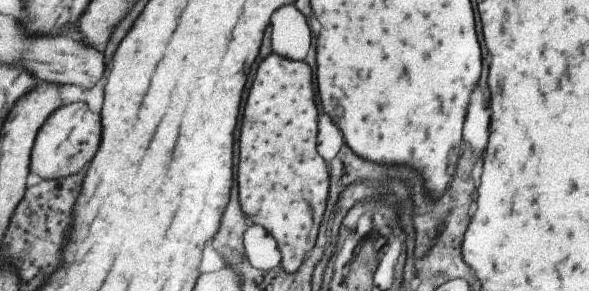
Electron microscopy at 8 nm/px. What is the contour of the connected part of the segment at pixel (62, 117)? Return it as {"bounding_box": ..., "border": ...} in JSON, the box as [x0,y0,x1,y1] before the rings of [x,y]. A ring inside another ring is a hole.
{"bounding_box":[29,104,99,180],"border":[[[69,104],[53,112],[45,124],[39,128],[35,144],[31,148],[29,172],[37,174],[43,180],[59,180],[81,170],[97,152],[99,146],[99,116],[91,114],[85,104],[79,104],[79,134],[77,134],[77,104]]]}

